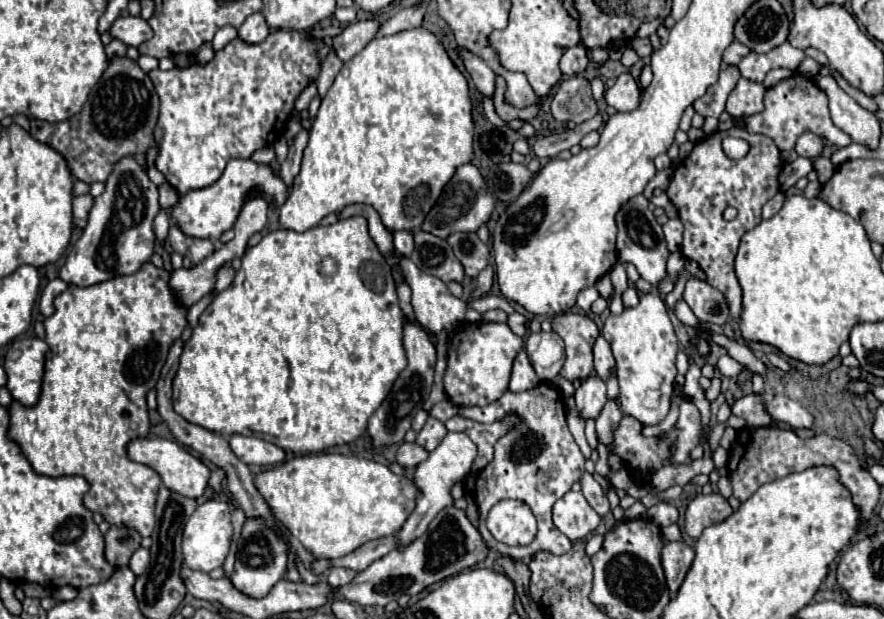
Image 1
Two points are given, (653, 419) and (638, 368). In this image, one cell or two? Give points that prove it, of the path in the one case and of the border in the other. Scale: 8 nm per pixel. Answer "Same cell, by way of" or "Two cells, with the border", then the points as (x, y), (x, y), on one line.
Same cell, by way of (644, 411), (633, 397)

